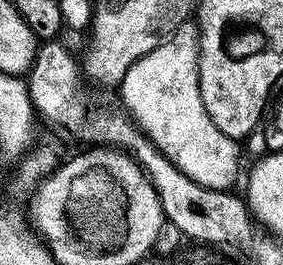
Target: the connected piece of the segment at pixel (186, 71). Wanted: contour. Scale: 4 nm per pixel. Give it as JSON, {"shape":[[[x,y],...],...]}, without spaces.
{"shape":[[[183,22],[162,44],[130,66],[117,92],[139,130],[179,171],[203,187],[228,190],[234,187],[239,172],[238,143],[217,128],[201,101],[199,48],[198,23]]]}

